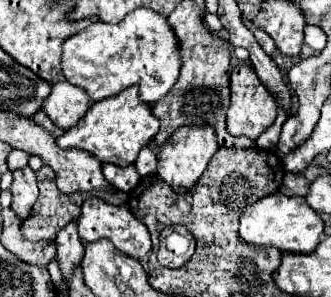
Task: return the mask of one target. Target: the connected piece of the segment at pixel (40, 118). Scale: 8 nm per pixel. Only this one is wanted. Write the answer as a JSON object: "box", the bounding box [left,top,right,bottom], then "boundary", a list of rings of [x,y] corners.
{"box":[35,110,65,136],"boundary":[[[39,110],[37,114],[35,114],[35,124],[39,124],[41,128],[45,128],[49,134],[53,134],[53,136],[61,136],[65,130],[63,128],[59,128],[59,126],[55,126],[51,120],[49,120],[49,116],[43,112],[43,110]]]}

